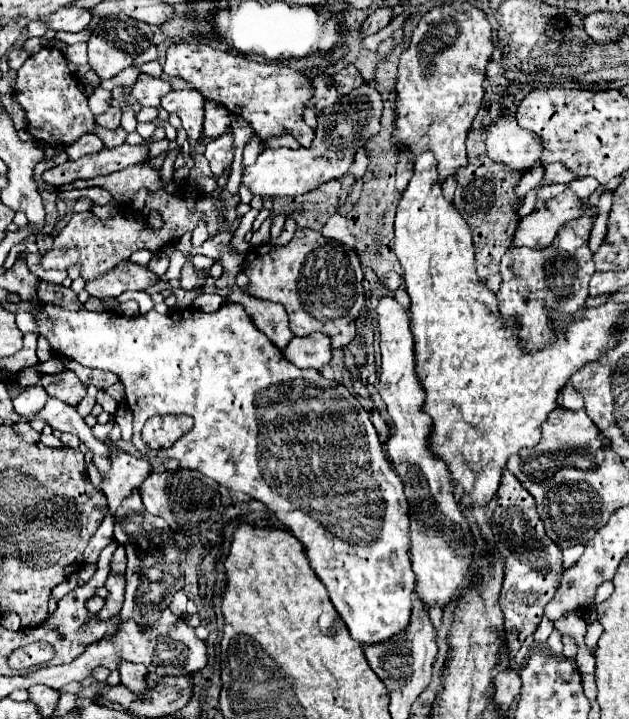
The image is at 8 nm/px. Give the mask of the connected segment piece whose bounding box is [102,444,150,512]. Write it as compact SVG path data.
M108 444L112 448L112 468L104 476L102 490L108 498L110 512L116 512L116 508L122 504L126 496L132 494L132 490L148 476L150 464L144 458L136 458L120 450L116 444Z

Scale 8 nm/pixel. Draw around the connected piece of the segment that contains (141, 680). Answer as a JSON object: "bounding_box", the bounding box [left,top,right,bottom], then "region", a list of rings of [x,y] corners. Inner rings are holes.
{"bounding_box":[120,662,148,696],"region":[[[122,662],[120,664],[120,678],[122,678],[122,684],[132,690],[136,696],[144,694],[148,684],[146,684],[146,666],[144,664],[132,664],[132,662]]]}

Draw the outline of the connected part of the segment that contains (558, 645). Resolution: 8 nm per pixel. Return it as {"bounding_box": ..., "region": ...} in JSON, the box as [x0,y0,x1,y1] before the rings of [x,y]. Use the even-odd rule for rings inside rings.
{"bounding_box":[546,630,562,656],"region":[[[554,630],[546,642],[546,648],[550,650],[550,654],[560,656],[562,654],[562,634],[558,630]]]}

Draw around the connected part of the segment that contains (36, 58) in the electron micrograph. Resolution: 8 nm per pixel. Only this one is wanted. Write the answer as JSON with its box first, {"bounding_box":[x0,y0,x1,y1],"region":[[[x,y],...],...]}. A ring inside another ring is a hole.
{"bounding_box":[14,46,96,146],"region":[[[54,46],[42,48],[24,62],[24,66],[18,70],[14,96],[26,110],[28,132],[42,144],[62,146],[66,142],[76,142],[96,126],[88,108],[88,98],[78,88],[76,76],[68,70],[64,54]]]}

